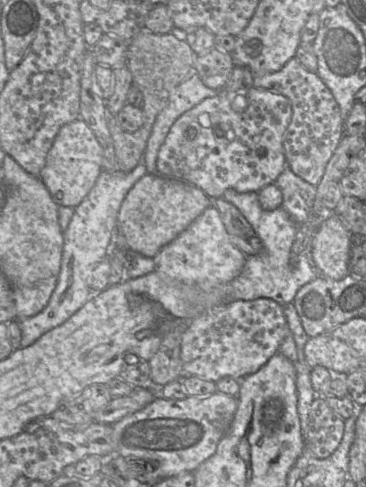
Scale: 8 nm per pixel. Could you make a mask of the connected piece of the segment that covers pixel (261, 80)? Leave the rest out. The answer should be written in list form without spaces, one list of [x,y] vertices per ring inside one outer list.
[[[295,57],[279,71],[255,75],[252,86],[280,93],[291,101],[292,118],[283,138],[287,165],[297,176],[317,186],[323,179],[329,160],[345,135],[345,119],[331,90],[317,73],[308,71]]]

